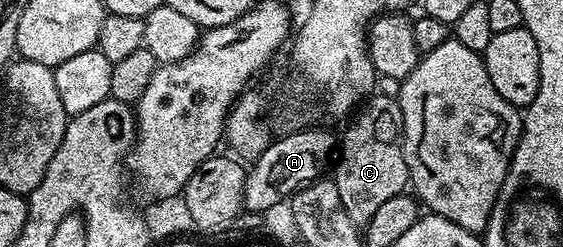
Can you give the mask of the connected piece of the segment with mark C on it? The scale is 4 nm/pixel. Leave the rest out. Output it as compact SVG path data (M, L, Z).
M373 94L365 105L359 110L360 115L349 127L344 141L340 143L338 156L332 171L332 180L340 194L341 205L354 225L365 227L376 215L377 209L388 199L394 198L396 194L403 192L409 184L410 172L407 160L403 155L403 111L397 97Z

